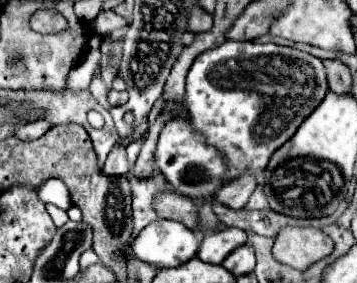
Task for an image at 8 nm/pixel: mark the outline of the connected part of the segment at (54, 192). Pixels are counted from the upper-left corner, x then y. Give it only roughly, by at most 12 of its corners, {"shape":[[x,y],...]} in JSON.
{"shape":[[49,179],[37,189],[43,203],[61,209],[71,207],[67,187],[59,179]]}

